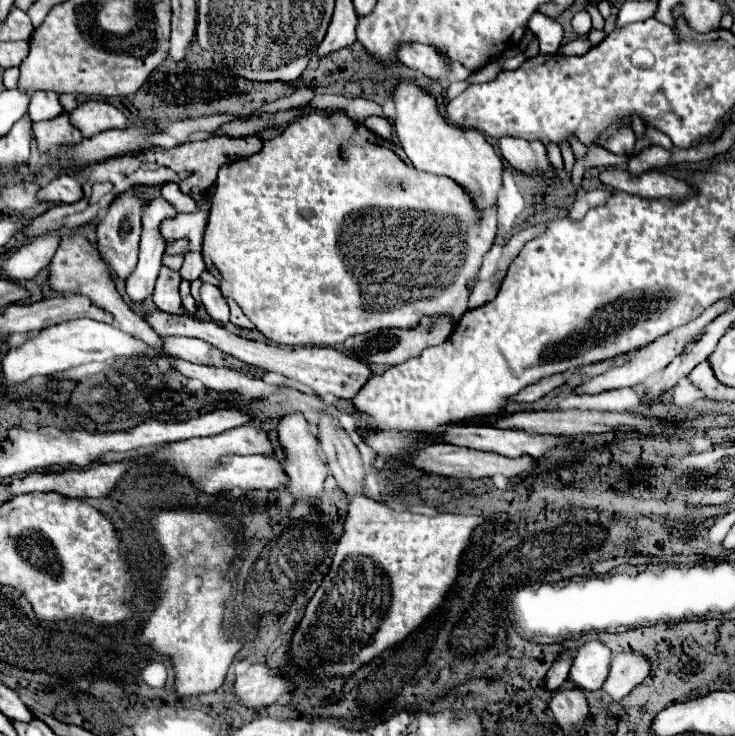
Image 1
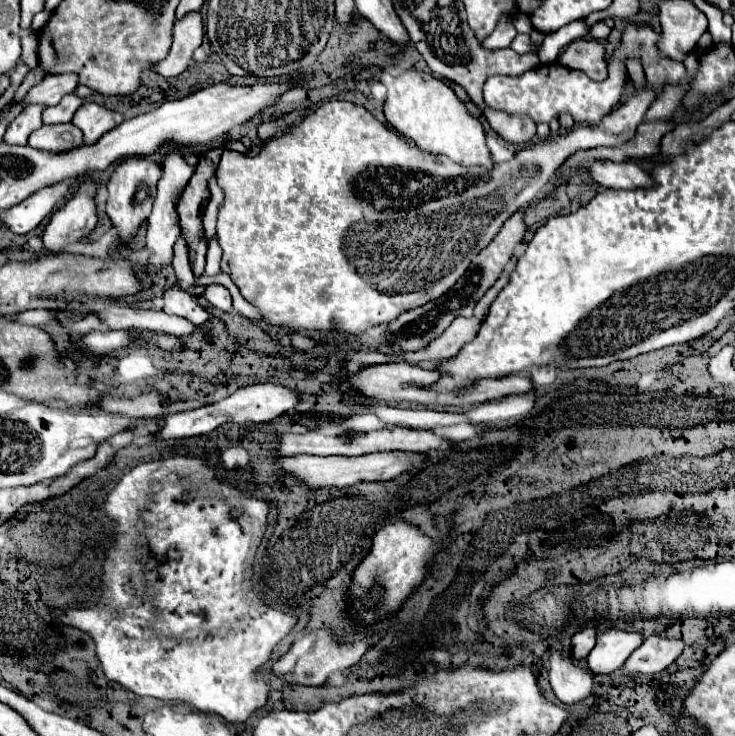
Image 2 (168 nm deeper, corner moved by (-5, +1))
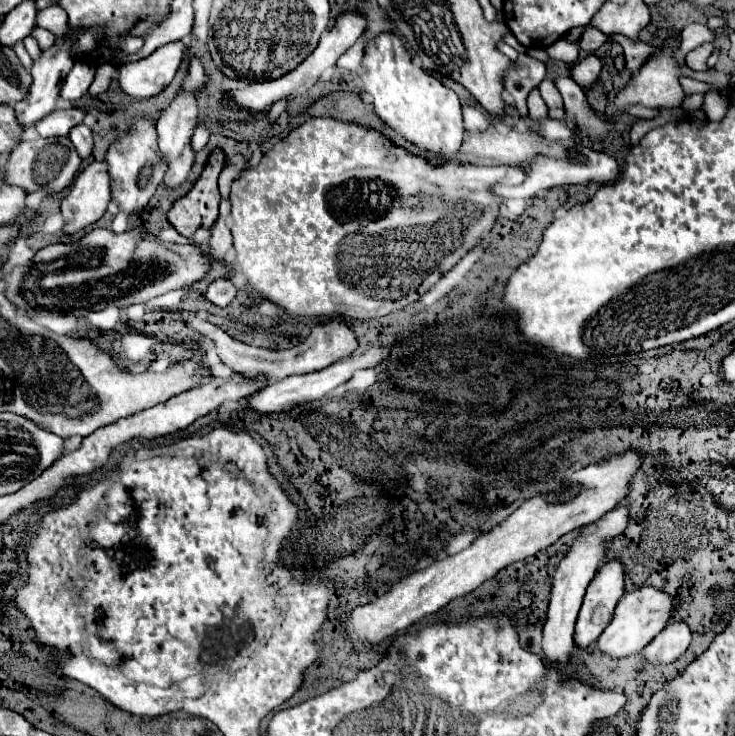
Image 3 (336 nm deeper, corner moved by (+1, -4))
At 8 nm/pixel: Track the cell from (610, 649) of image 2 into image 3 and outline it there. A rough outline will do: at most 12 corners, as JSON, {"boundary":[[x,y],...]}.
{"boundary":[[625,593],[597,641],[615,659],[639,653],[667,627],[673,597]]}

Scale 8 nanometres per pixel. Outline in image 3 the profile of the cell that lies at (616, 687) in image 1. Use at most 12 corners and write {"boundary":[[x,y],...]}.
{"boundary":[[669,623],[645,649],[649,663],[677,661],[691,643],[687,623]]}

